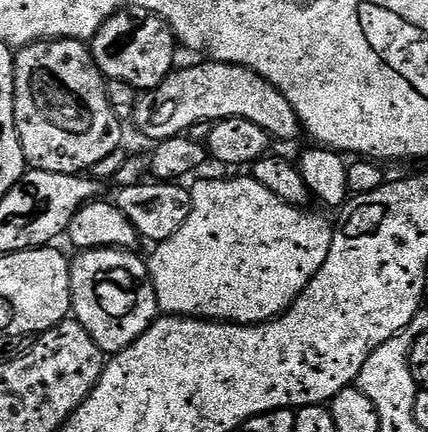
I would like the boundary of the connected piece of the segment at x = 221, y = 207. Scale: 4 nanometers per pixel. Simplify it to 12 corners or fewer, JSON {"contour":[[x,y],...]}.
{"contour":[[197,183],[152,248],[158,312],[276,319],[334,224],[271,189]]}

